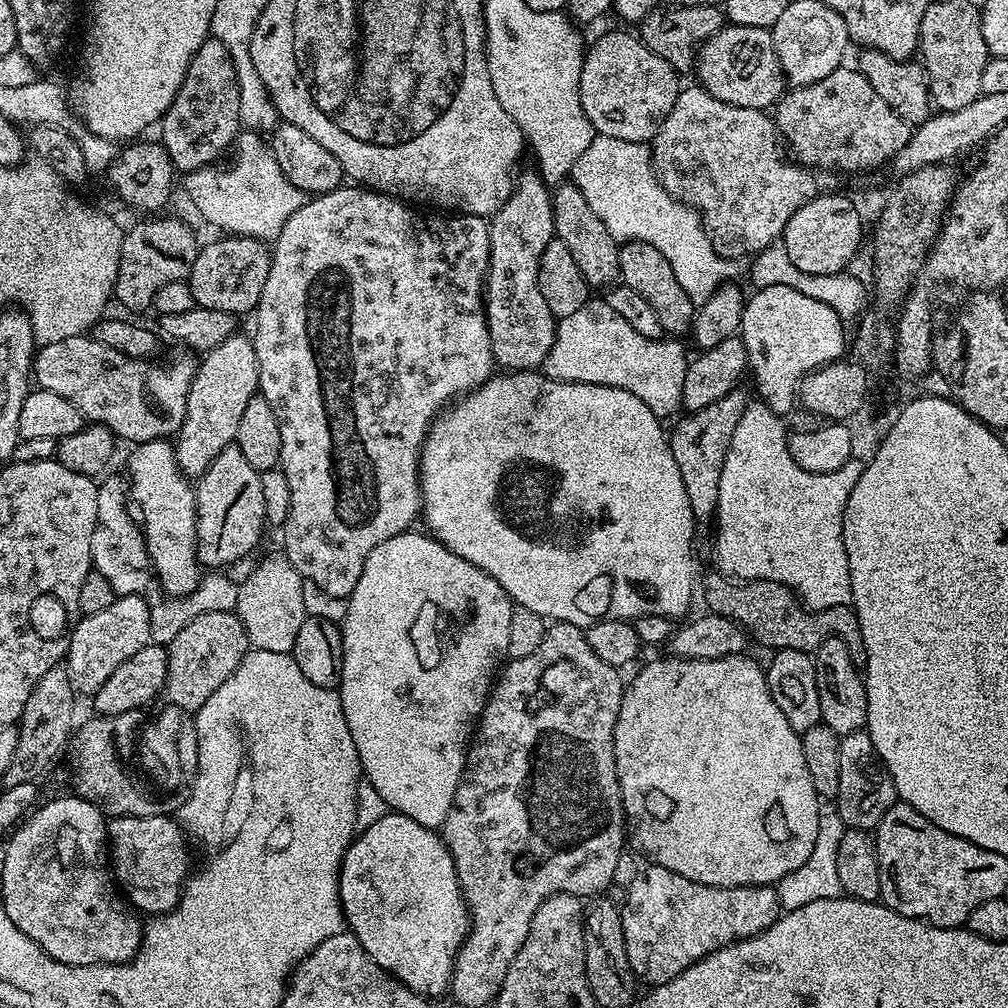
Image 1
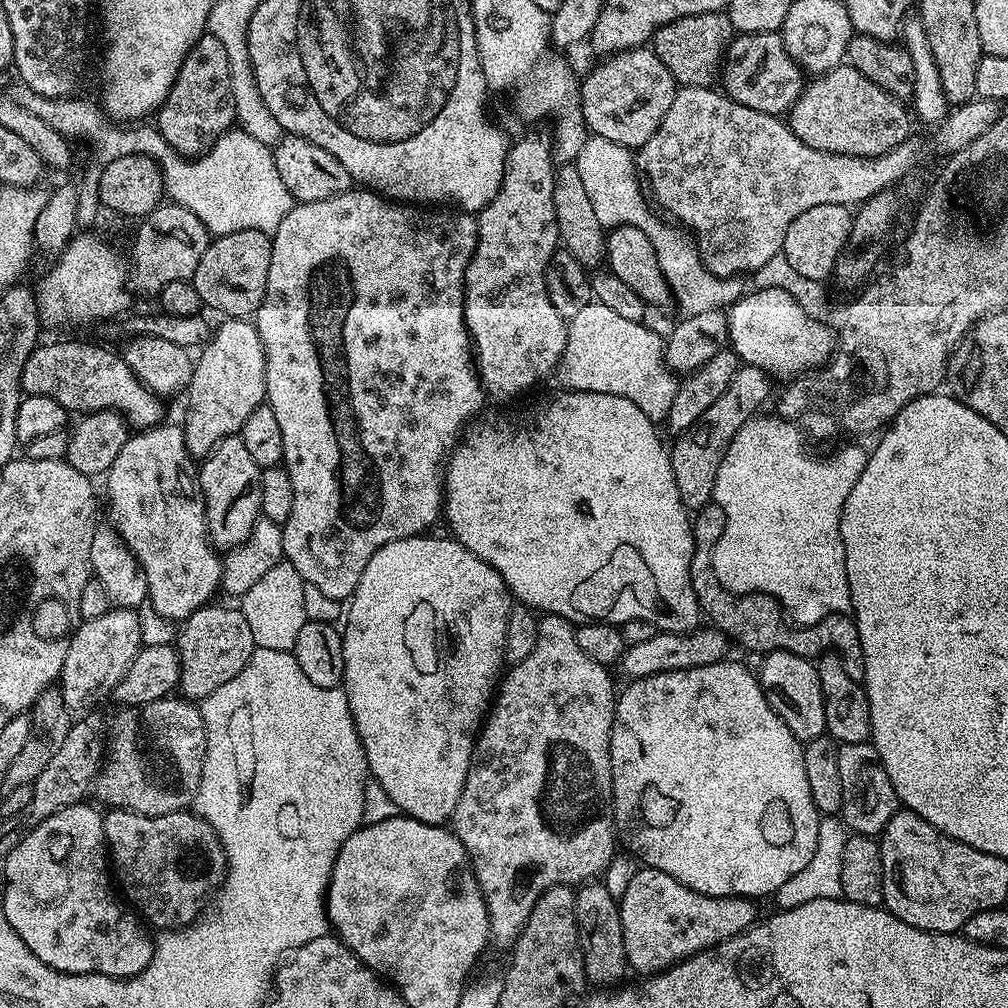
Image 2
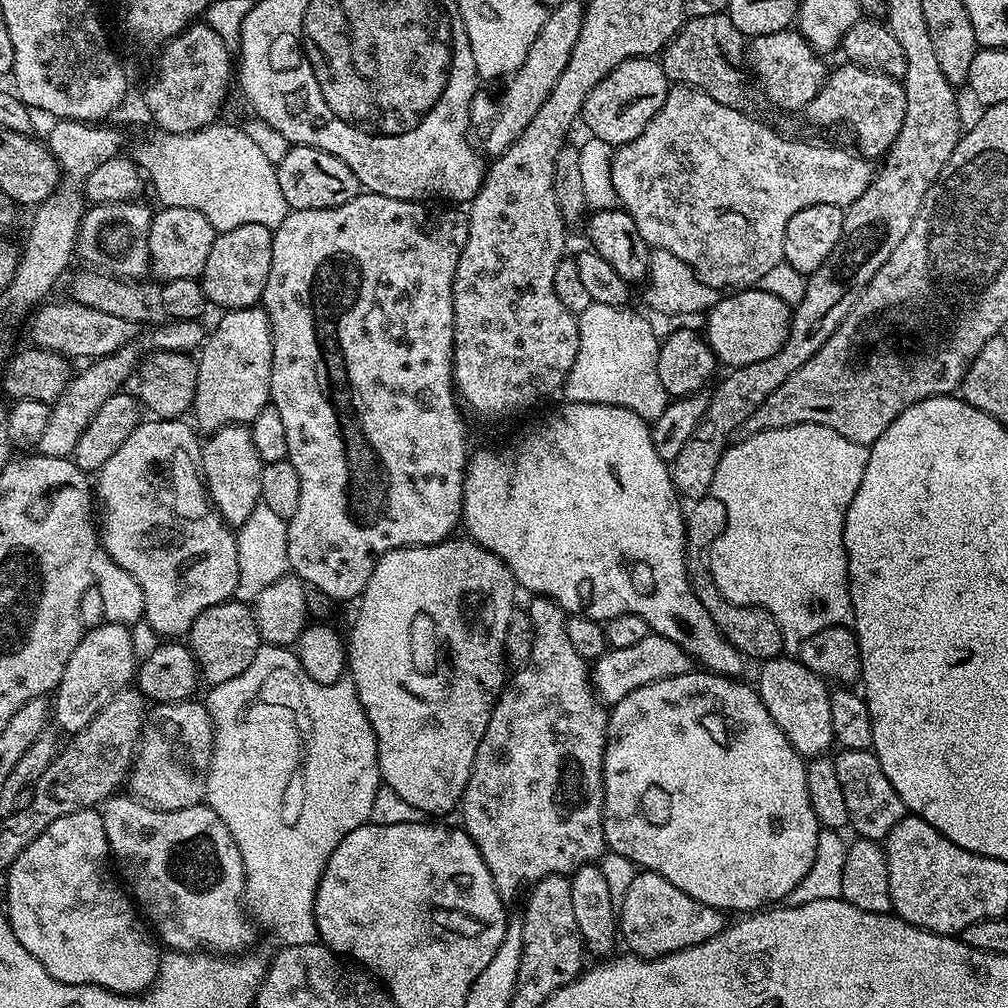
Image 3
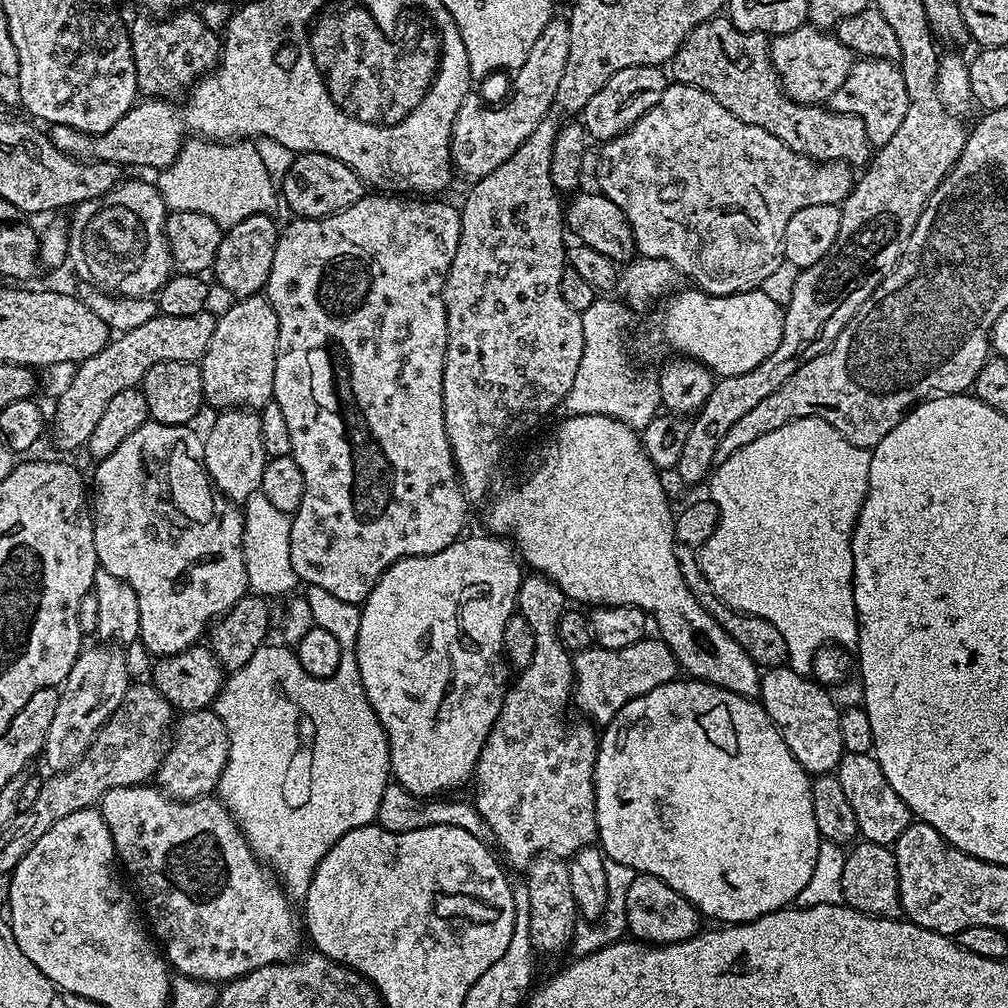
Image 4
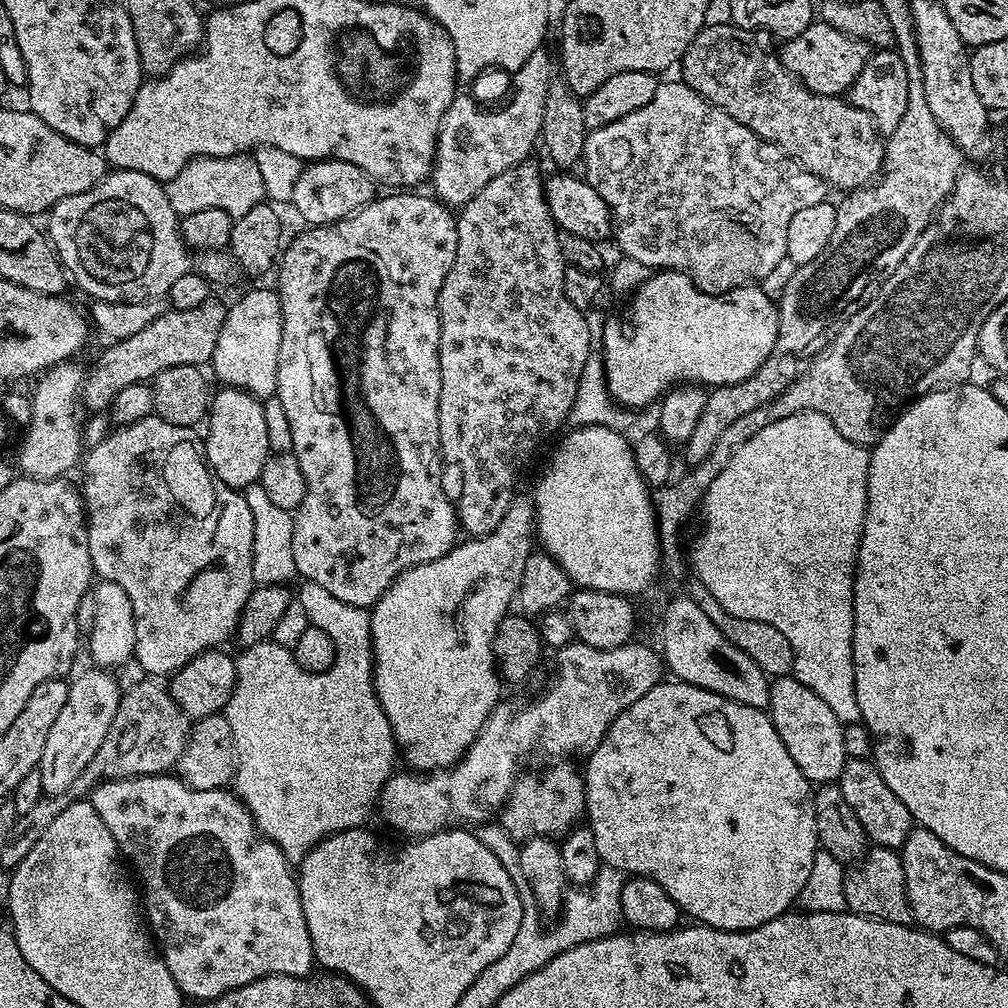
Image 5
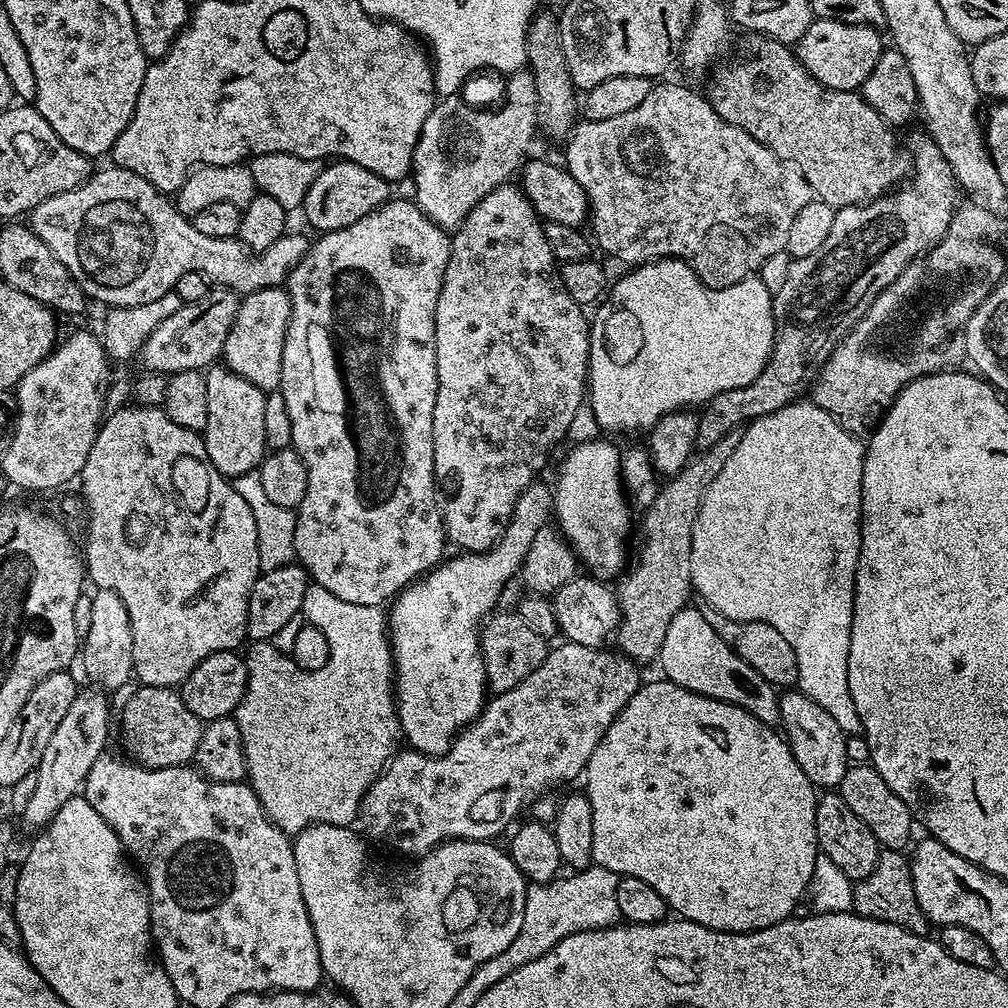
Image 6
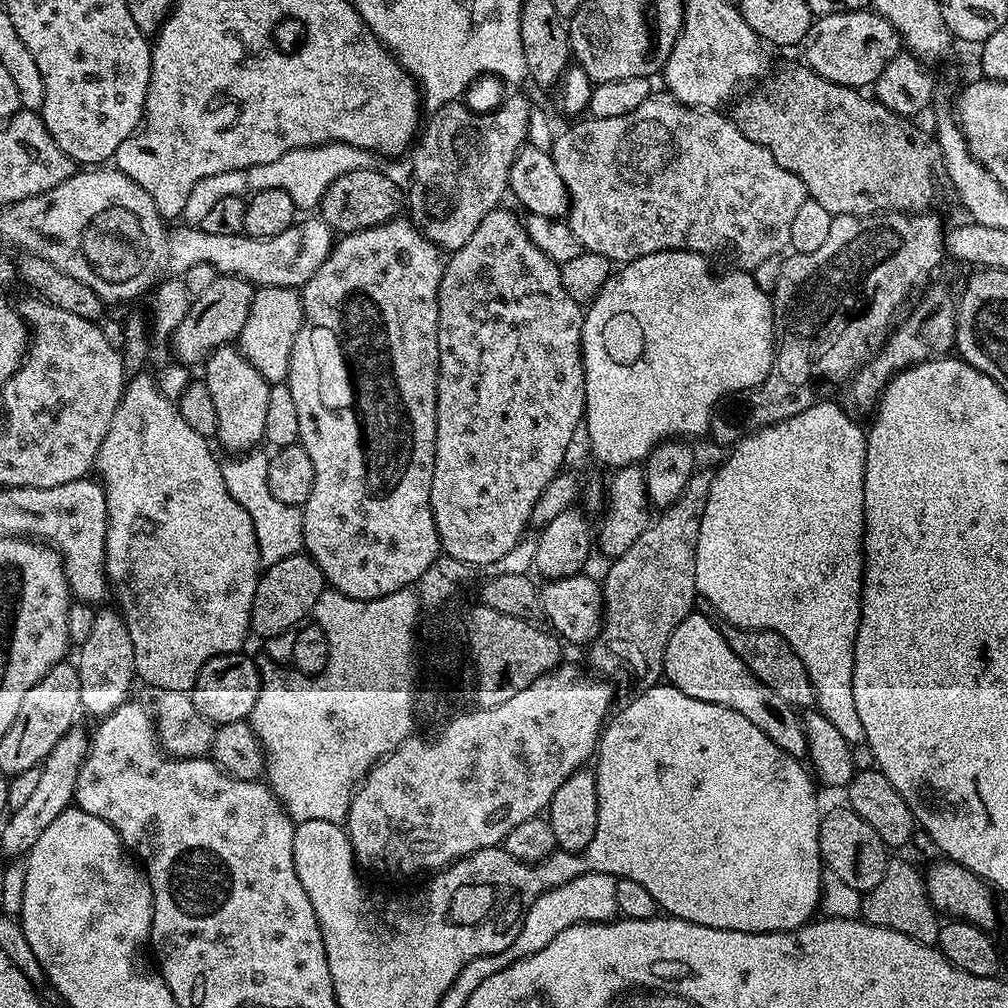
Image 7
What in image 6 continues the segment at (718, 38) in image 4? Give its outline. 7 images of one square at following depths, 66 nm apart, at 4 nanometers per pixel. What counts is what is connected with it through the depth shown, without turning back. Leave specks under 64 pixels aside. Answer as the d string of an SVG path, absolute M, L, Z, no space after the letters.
M753 35L749 40L752 41L748 44L748 53L737 64L728 64L725 68L717 67L715 69L715 72L717 71L716 77L712 80L712 89L706 92L706 99L711 102L719 116L726 118L726 122L730 122L734 126L746 130L746 134L750 134L750 138L762 142L762 146L774 150L774 154L778 154L778 158L782 158L787 164L792 164L797 168L812 188L812 194L815 199L826 202L834 209L854 206L855 204L868 204L872 200L877 200L879 196L889 195L909 175L910 156L901 145L901 149L896 145L896 136L892 133L895 132L893 125L885 122L882 114L878 114L878 110L874 110L874 106L866 103L859 91L830 90L826 86L822 86L822 82L818 82L802 66L802 62L797 58L795 51L789 45L778 42L777 40L771 40L768 36Z

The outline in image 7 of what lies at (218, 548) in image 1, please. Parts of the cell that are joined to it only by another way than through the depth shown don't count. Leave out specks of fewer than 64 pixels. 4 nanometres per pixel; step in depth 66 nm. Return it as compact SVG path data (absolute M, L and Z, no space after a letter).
M225 346L216 348L203 361L204 376L202 383L210 390L210 398L214 402L214 410L218 410L218 426L215 439L220 440L224 448L229 448L232 454L243 454L257 447L256 443L264 440L266 430L266 410L270 403L272 385L244 355L239 347Z

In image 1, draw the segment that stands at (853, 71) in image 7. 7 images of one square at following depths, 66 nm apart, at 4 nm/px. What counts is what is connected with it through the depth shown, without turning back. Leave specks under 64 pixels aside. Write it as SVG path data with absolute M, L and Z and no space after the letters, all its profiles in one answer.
M728 24L719 28L705 44L700 45L696 53L694 76L700 79L697 80L699 87L704 88L714 98L718 98L718 102L726 102L730 106L768 110L786 91L784 71L778 62L778 54L774 50L771 31L758 26Z

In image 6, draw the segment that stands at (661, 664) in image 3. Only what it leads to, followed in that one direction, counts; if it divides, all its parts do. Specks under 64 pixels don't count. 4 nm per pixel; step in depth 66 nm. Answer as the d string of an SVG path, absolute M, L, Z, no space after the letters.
M560 642L530 678L518 682L514 690L495 693L447 752L431 757L415 750L397 751L360 804L358 824L363 835L369 841L381 840L396 852L419 858L446 840L492 842L499 832L507 833L521 819L520 811L552 790L548 788L575 776L577 779L583 773L590 754L594 754L594 746L610 730L610 722L618 718L622 706L640 689L642 677L636 669L637 661L629 660L619 651L608 651Z

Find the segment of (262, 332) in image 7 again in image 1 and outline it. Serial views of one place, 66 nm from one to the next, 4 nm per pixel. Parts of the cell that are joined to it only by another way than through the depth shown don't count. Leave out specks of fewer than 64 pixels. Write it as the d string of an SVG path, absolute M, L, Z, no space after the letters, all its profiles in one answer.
M247 335L226 338L226 342L214 346L214 350L203 353L186 398L186 418L174 437L176 461L186 477L203 476L214 458L218 458L218 454L222 454L222 450L235 441L238 422L250 398L258 394L259 387L258 358Z

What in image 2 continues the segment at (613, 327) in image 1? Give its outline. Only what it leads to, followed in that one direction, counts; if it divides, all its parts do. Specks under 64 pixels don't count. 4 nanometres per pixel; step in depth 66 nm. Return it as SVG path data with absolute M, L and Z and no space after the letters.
M595 302L585 309L578 310L568 323L566 349L563 350L555 377L565 391L618 394L626 397L654 422L665 421L670 412L671 403L677 394L679 383L664 360L664 341L658 333L648 330L645 323L622 317L622 314L607 309Z

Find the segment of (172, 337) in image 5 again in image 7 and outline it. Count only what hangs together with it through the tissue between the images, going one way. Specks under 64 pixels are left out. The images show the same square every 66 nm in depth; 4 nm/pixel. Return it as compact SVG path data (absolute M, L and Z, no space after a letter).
M217 275L216 280L206 290L206 294L195 297L188 307L186 318L174 329L176 336L172 344L176 347L179 363L185 366L199 365L207 360L208 355L216 348L223 348L239 341L242 326L250 314L254 285L243 276Z

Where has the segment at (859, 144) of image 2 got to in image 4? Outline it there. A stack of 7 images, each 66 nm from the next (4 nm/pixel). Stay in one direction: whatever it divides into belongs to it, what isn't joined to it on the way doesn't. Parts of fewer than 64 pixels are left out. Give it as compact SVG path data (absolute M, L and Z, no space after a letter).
M857 59L852 65L850 74L838 90L826 101L827 107L838 114L850 114L854 118L862 118L866 126L868 143L873 149L881 148L902 126L902 118L906 118L906 78L902 78L899 63L891 60Z

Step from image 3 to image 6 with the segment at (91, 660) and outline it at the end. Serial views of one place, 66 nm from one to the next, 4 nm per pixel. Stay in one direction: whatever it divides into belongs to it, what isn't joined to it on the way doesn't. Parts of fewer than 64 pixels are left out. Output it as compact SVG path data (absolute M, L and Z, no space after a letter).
M77 691L74 702L70 702L70 710L66 710L66 718L62 718L58 730L50 738L46 746L46 754L42 754L40 767L36 769L34 794L30 802L22 809L24 824L28 828L43 829L62 810L70 798L81 795L86 774L90 774L90 766L105 755L108 744L108 714L110 715L109 697L103 691Z

